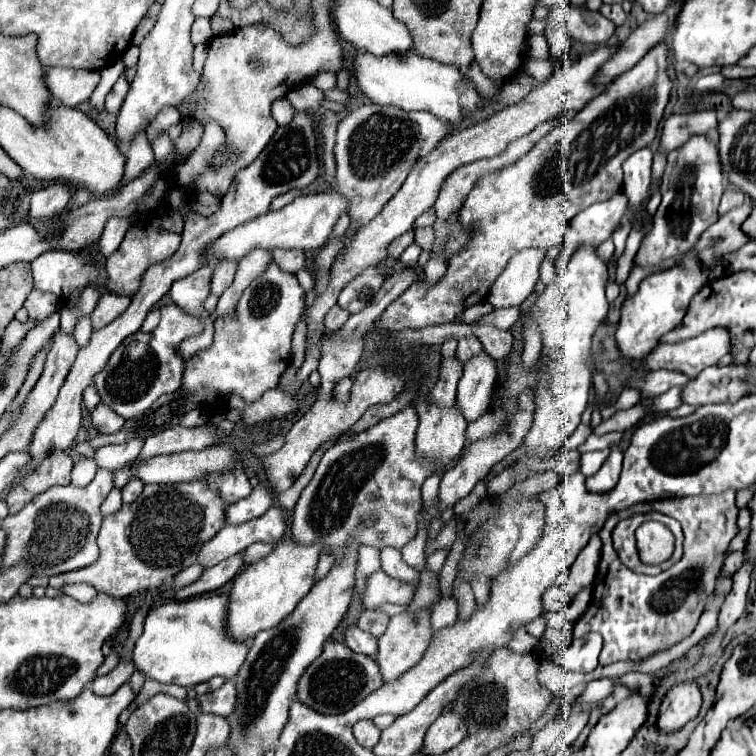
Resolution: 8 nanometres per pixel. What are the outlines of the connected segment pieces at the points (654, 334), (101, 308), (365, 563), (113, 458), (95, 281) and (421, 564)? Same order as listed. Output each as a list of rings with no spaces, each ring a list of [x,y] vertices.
[[[747,202],[745,206],[733,208],[727,214],[723,214],[713,226],[709,226],[701,234],[699,242],[695,244],[695,250],[697,250],[695,256],[687,256],[679,264],[675,264],[667,270],[649,274],[641,282],[639,292],[633,298],[625,300],[625,304],[621,308],[621,322],[615,332],[615,338],[627,360],[645,358],[659,344],[659,336],[671,332],[675,326],[679,326],[683,322],[683,316],[689,308],[691,298],[709,282],[709,274],[717,262],[717,254],[731,254],[751,240],[741,230],[741,224],[749,216],[749,212],[751,212],[751,206]]]
[[[105,292],[99,298],[97,308],[91,314],[91,318],[93,318],[93,330],[111,324],[115,318],[119,318],[125,312],[127,306],[129,306],[129,298],[127,296],[117,296],[117,294]]]
[[[361,546],[359,548],[359,560],[357,560],[357,570],[355,570],[355,592],[359,594],[359,590],[363,590],[363,578],[367,578],[367,574],[375,572],[381,568],[381,560],[379,560],[379,548],[373,546]]]
[[[135,438],[135,440],[125,442],[125,444],[117,444],[117,446],[115,444],[109,444],[109,446],[103,446],[103,448],[95,450],[93,460],[101,468],[119,470],[121,466],[125,468],[127,462],[133,462],[139,456],[141,446],[143,446],[143,440],[141,438]]]
[[[49,250],[31,262],[33,288],[55,294],[61,302],[79,296],[87,286],[99,286],[99,270],[77,252]]]
[[[427,528],[417,532],[415,538],[401,550],[403,560],[411,567],[420,572],[425,569],[425,542],[427,542]]]

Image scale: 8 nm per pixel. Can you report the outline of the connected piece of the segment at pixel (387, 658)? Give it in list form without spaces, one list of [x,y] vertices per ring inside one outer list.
[[[433,606],[423,608],[419,612],[403,612],[403,614],[397,614],[391,618],[387,630],[379,638],[379,652],[377,652],[377,662],[379,662],[385,682],[399,678],[401,674],[407,672],[407,668],[413,668],[421,660],[423,652],[431,644],[431,634],[433,634],[431,610],[433,610]]]

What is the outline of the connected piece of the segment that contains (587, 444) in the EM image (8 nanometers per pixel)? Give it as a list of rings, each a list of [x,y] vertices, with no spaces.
[[[611,432],[611,434],[605,434],[605,436],[595,436],[591,434],[577,450],[583,454],[583,452],[591,452],[591,450],[605,450],[609,448],[613,442],[619,442],[621,440],[621,432]]]

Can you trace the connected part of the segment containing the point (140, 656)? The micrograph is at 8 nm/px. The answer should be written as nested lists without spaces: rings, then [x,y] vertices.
[[[197,596],[191,600],[171,600],[151,608],[145,618],[143,634],[135,642],[133,664],[145,678],[161,684],[197,686],[213,676],[233,678],[247,658],[249,646],[233,642],[225,632],[227,596]]]

